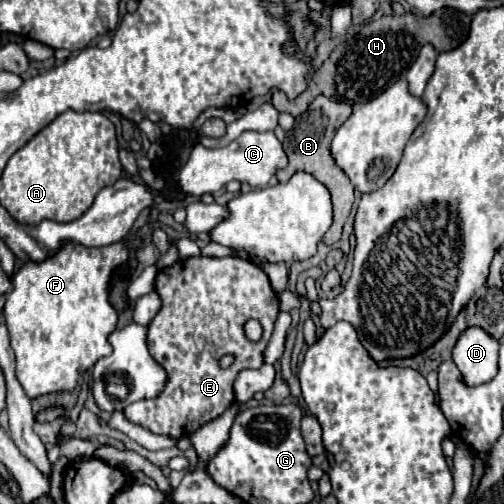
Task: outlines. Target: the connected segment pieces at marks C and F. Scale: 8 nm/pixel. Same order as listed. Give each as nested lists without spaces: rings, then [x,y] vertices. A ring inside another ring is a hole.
[[[247,130],[225,148],[195,146],[187,164],[179,170],[177,184],[185,196],[201,196],[205,192],[213,194],[231,180],[245,182],[251,188],[263,188],[269,182],[269,178],[285,166],[287,166],[287,156],[283,152],[281,142],[277,140],[277,136],[273,132]]]
[[[135,238],[131,246],[125,240],[105,248],[81,248],[81,244],[73,244],[73,248],[61,248],[61,252],[47,256],[43,262],[29,260],[15,272],[13,290],[7,294],[3,314],[17,360],[17,380],[29,398],[57,390],[73,390],[81,374],[85,374],[99,358],[113,352],[107,338],[117,328],[119,316],[109,302],[111,274],[115,268],[127,264],[133,248],[141,244],[141,238]]]

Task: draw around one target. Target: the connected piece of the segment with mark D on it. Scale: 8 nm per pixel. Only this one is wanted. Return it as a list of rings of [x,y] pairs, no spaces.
[[[465,328],[453,348],[453,362],[463,374],[465,384],[477,386],[497,374],[499,342],[483,328]]]

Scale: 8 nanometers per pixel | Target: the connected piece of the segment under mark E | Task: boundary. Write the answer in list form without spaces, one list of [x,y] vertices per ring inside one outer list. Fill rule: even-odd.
[[[195,256],[179,260],[159,270],[155,290],[163,306],[149,324],[147,346],[155,362],[167,372],[167,384],[157,398],[133,402],[123,412],[127,420],[153,434],[183,438],[221,416],[235,402],[233,380],[237,372],[261,368],[263,352],[279,314],[279,296],[257,264],[237,256]],[[249,318],[257,318],[263,326],[263,338],[259,342],[249,342],[243,334],[243,324]],[[223,354],[235,356],[235,364],[227,370],[219,366]]]

